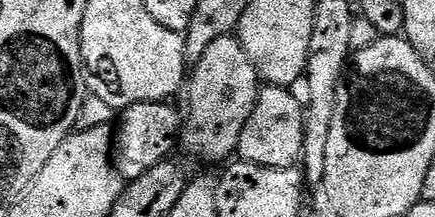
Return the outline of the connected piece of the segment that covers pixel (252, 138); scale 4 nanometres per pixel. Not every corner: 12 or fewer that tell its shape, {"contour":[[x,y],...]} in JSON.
{"contour":[[264,86],[238,158],[294,168],[305,112],[284,86]]}

